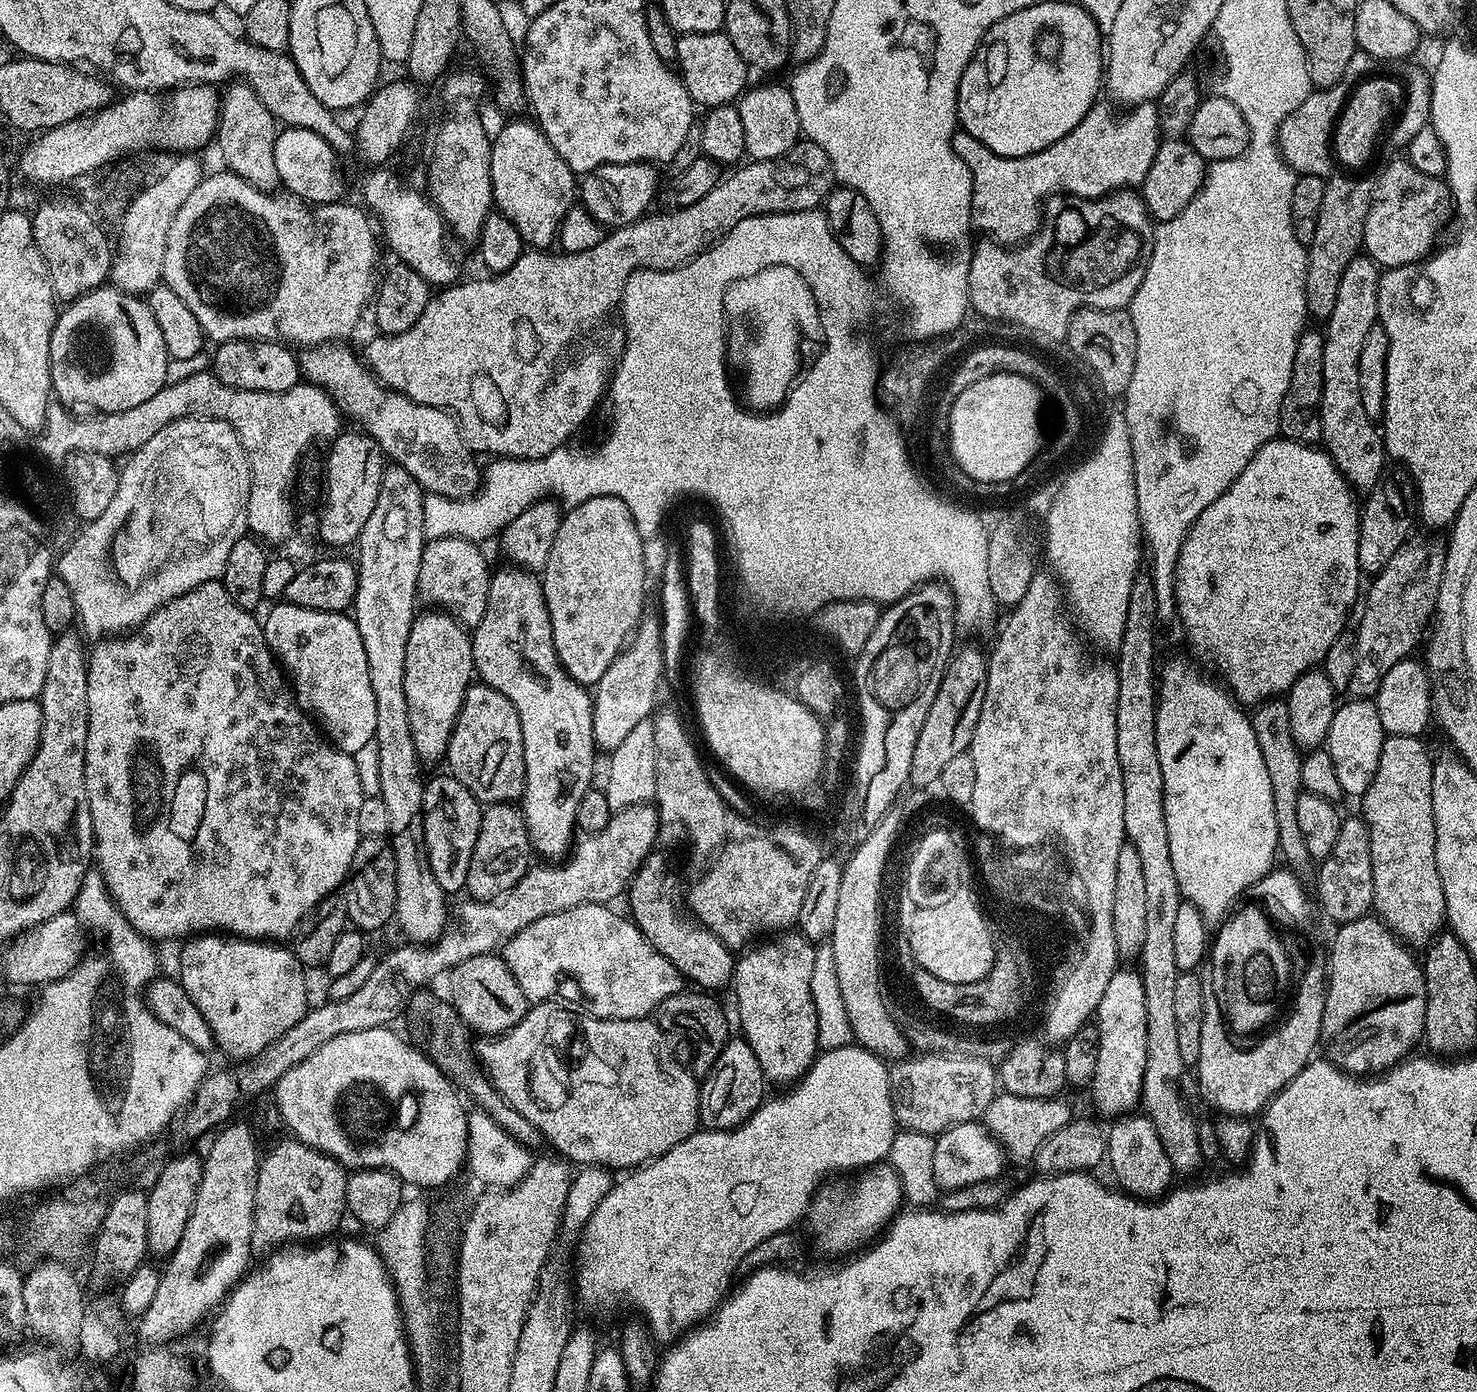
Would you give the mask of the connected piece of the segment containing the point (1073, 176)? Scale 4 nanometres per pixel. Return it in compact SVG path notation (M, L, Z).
M1097 102L1054 146L1046 146L1038 154L1029 156L999 156L994 154L974 134L958 130L952 136L952 149L972 175L972 222L981 228L996 243L1005 246L1019 246L1030 239L1042 223L1042 205L1049 196L1063 194L1077 196L1083 200L1096 200L1099 196L1106 196L1110 192L1121 190L1136 190L1143 185L1146 174L1150 170L1150 162L1154 162L1154 154L1160 149L1162 129L1160 114L1155 103L1138 104L1127 109L1128 112L1121 120L1116 120L1117 109L1108 102Z

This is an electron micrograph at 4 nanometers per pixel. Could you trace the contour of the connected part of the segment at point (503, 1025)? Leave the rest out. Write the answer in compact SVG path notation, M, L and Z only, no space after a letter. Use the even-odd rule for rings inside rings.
M485 954L482 956L471 956L466 958L466 962L456 964L447 973L448 980L447 999L452 1005L452 1009L460 1016L460 1021L473 1033L480 1032L481 1037L496 1036L502 1032L508 1032L519 1020L527 1014L530 1002L526 994L522 994L522 986L518 986L518 978L510 974L506 962L496 954Z

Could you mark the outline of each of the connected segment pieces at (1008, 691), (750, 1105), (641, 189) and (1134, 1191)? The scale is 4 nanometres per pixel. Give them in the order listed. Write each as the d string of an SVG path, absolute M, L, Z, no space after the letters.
M1043 571L1036 572L1025 597L1008 612L1008 621L1001 626L996 645L987 653L986 694L982 698L982 714L978 714L970 749L974 762L974 798L970 811L973 822L982 831L994 830L1008 846L1037 846L1044 842L1044 836L1058 836L1064 840L1068 857L1072 857L1087 884L1091 907L1086 943L1073 967L1063 973L1064 977L1059 977L1057 993L1047 1014L1048 1025L1042 1029L1049 1041L1063 1042L1095 1015L1098 1002L1118 967L1114 938L1114 874L1118 867L1118 850L1122 850L1126 837L1122 822L1122 768L1118 766L1116 665L1091 660L1076 645L1072 628L1060 609L1062 592L1057 577Z
M729 1038L722 1046L718 1058L712 1063L710 1071L702 1077L700 1084L700 1124L705 1129L710 1128L736 1128L745 1118L760 1107L765 1099L766 1081L764 1071L758 1066L758 1058L754 1050L742 1038Z
M651 163L607 164L583 173L578 184L579 203L605 229L621 228L641 219L656 196L656 172Z
M1121 1114L1111 1121L1112 1129L1106 1132L1106 1164L1116 1175L1115 1183L1129 1196L1159 1198L1173 1187L1174 1169L1170 1158L1166 1158L1158 1130L1154 1130L1147 1115L1136 1115Z

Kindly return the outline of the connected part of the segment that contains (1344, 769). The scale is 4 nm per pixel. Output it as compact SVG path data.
M1348 698L1345 704L1343 701L1337 707L1334 722L1330 722L1326 747L1345 797L1363 797L1370 782L1374 782L1374 774L1378 774L1378 758L1382 758L1385 735L1382 721L1378 719L1378 710L1371 699Z

